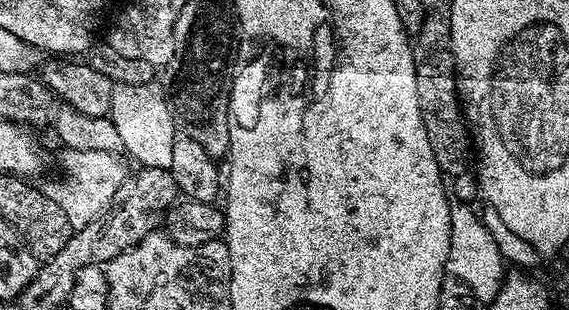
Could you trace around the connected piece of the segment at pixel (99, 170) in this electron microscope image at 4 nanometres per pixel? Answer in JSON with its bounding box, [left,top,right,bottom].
[46,148,129,229]

